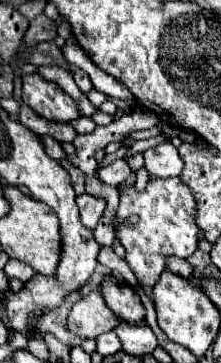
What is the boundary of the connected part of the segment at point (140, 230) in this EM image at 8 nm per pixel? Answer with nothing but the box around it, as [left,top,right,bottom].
[116,177,200,295]

